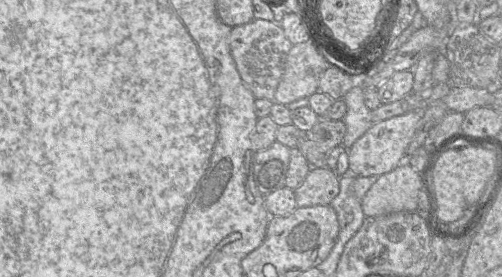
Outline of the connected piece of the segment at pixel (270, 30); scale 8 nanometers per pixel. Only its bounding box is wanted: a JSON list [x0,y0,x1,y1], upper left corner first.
[230,19,291,100]

